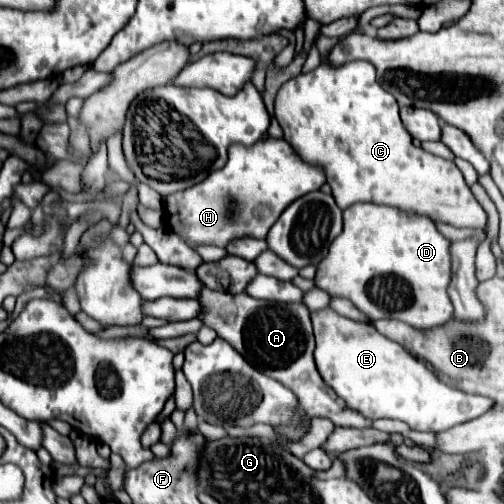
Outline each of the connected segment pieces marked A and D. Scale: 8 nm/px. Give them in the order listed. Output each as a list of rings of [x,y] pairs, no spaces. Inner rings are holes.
[[[204,288],[204,296],[200,296],[204,304],[208,304],[208,316],[200,316],[200,320],[206,322],[220,338],[230,342],[254,368],[264,372],[266,376],[282,382],[286,388],[292,388],[296,392],[300,406],[310,414],[310,416],[322,416],[330,418],[336,426],[348,426],[348,428],[372,428],[374,420],[368,420],[356,410],[350,410],[344,400],[318,376],[312,352],[314,352],[314,334],[312,334],[312,324],[310,324],[310,312],[304,304],[282,304],[282,302],[268,302],[268,300],[258,300],[248,294],[232,296],[228,292],[212,292]]]
[[[354,204],[344,210],[344,230],[334,240],[328,256],[318,264],[314,282],[318,288],[332,292],[332,296],[348,298],[372,322],[380,318],[394,318],[418,330],[432,330],[454,316],[454,306],[446,292],[450,278],[450,242],[436,230],[430,218],[382,204]]]

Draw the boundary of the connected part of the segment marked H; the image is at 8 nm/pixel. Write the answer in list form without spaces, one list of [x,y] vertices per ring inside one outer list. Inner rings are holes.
[[[264,138],[264,140],[258,140],[252,148],[244,148],[242,144],[232,144],[232,148],[228,148],[228,162],[224,168],[212,172],[200,184],[194,184],[192,188],[186,188],[186,190],[176,192],[166,198],[168,226],[170,226],[170,216],[174,214],[180,222],[180,226],[170,226],[170,228],[190,248],[198,248],[198,246],[226,248],[230,242],[234,242],[238,238],[246,238],[246,236],[266,238],[268,230],[278,220],[280,212],[284,212],[284,208],[288,204],[292,204],[292,200],[296,200],[296,196],[304,196],[304,192],[312,192],[312,190],[320,188],[324,182],[326,182],[324,170],[320,166],[304,162],[286,140]]]

